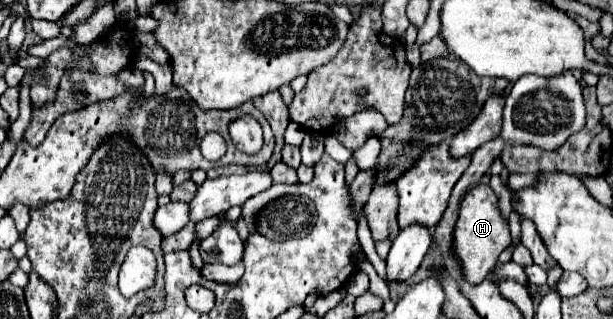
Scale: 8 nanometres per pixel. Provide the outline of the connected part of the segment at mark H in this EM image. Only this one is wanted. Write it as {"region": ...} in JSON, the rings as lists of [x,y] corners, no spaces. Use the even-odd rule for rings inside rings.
{"region":[[[477,185],[465,193],[453,233],[453,243],[455,243],[455,253],[463,263],[465,277],[469,277],[469,281],[473,283],[485,279],[491,273],[493,265],[497,263],[501,251],[511,245],[509,221],[501,215],[499,197],[489,185]]]}

